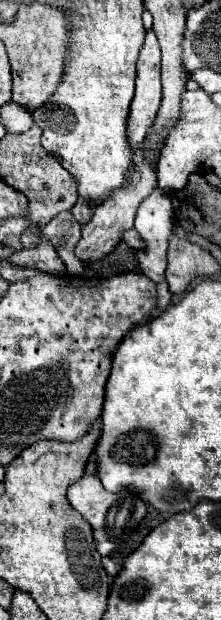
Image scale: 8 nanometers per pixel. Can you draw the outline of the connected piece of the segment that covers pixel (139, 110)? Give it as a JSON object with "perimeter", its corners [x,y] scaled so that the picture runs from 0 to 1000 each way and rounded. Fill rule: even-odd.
{"perimeter":[[[661,52],[656,71],[638,77],[629,97],[620,97],[620,132],[611,132],[611,158],[593,168],[593,181],[584,181],[584,206],[575,216],[593,219],[593,235],[629,235],[647,229],[647,219],[665,216],[665,206],[683,206],[683,200],[701,197],[701,187],[719,181],[719,168],[733,161],[733,135],[719,129],[729,123],[729,84],[719,84],[719,71],[710,58],[697,52]]]}

